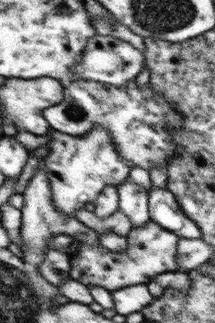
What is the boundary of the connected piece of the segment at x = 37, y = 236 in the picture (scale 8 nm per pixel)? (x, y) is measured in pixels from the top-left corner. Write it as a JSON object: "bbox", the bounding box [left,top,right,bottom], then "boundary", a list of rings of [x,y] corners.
{"bbox":[20,160,101,273],"boundary":[[[39,160],[38,171],[34,174],[30,182],[22,193],[24,202],[21,208],[21,235],[23,238],[23,246],[20,246],[25,254],[22,258],[28,266],[34,269],[34,272],[39,273],[38,265],[44,260],[46,251],[42,248],[47,248],[48,239],[54,235],[67,234],[73,236],[77,242],[91,244],[92,246],[101,245],[99,234],[85,224],[82,224],[76,217],[63,214],[53,206],[53,198],[51,198],[51,188],[48,182],[47,174],[45,173],[45,160]]]}

